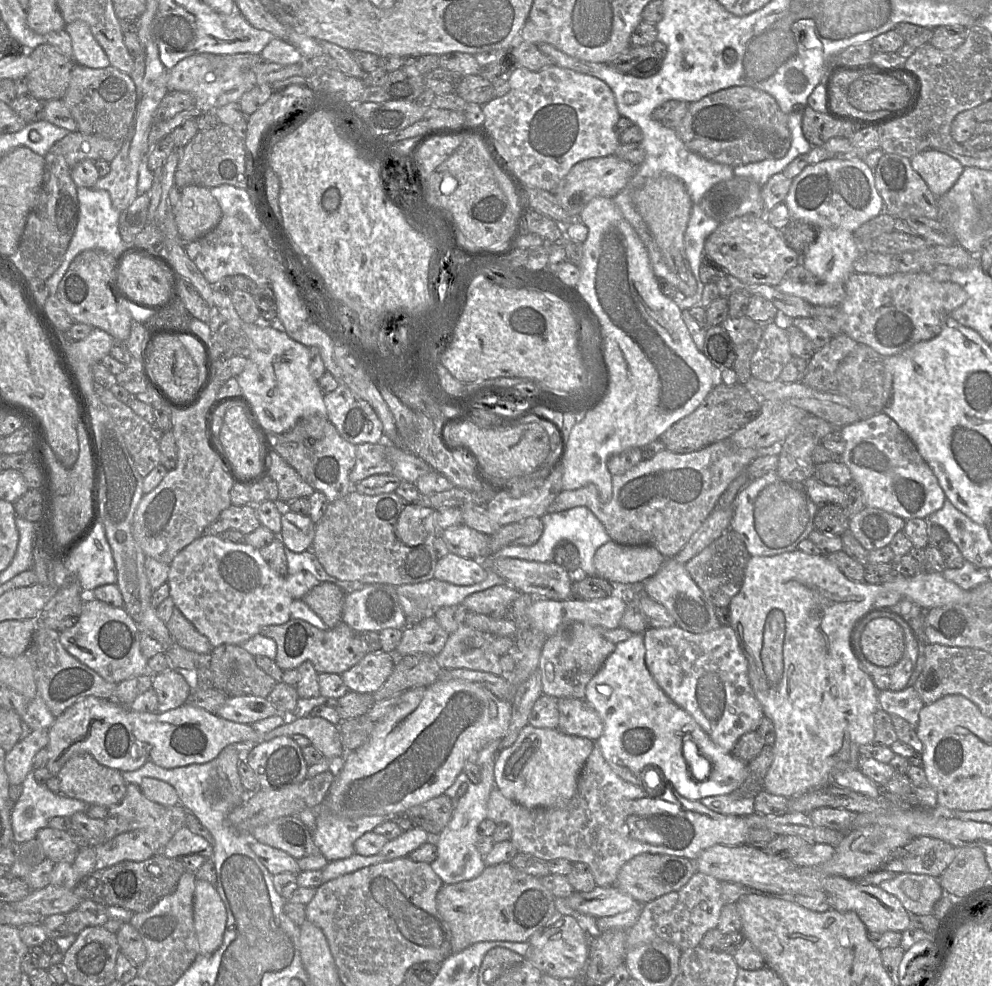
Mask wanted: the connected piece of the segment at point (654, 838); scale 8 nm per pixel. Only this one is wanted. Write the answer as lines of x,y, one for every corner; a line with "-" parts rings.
594,741
594,746
591,754
589,755
582,772
578,779
576,793
569,801
569,803
562,808
527,808
524,807
502,795
502,793
494,787
491,791
490,798
487,804
487,818
494,821
496,824
506,823
512,828
512,837
511,841
517,850
521,853
531,854
539,859
544,861
551,861
555,859
567,859
572,863
582,862
587,864
592,871
594,880
599,887
611,887
614,886
619,870
621,867
631,860
632,858
645,854
667,854
673,856
680,856
691,859
695,859
706,849
714,845
726,845
726,846
738,846
746,843
747,837
752,830
751,827
747,824
745,816
736,816
736,815
723,815
717,812
714,812
707,807
705,807
700,801
689,800
681,796
672,786
666,785
659,796
653,797
647,794
647,792
639,785
632,784
620,778
610,767
608,762
605,760
602,751
597,743

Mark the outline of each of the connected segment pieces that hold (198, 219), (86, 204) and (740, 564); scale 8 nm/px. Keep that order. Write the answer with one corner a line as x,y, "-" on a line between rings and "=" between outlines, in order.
186,186
175,206
175,222
183,243
194,241
217,226
223,216
209,188
=
77,187
77,197
79,202
78,222
61,265
46,280
49,295
56,295
59,282
63,278
71,262
81,252
96,249
115,254
122,247
126,246
118,230
118,220
121,212
113,207
108,191
=
729,528
719,538
691,558
685,567
691,578
715,607
728,607
732,598
740,591
746,565
751,555
739,533

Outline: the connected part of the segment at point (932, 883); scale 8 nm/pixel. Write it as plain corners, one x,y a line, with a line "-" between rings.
902,873
879,886
897,897
910,914
933,914
935,904
943,896
939,878
926,874

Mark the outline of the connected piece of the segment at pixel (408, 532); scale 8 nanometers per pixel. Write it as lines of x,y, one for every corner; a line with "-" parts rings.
406,506
395,523
396,537
406,546
414,547
422,544
427,537
424,518
434,511
432,507

